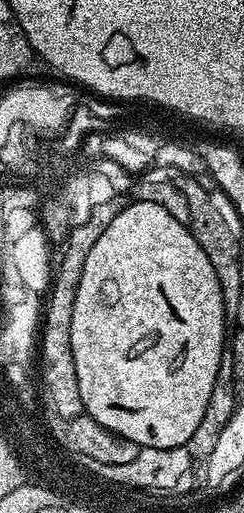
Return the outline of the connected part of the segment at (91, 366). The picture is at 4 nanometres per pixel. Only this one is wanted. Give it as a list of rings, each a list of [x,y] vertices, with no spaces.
[[[131,200],[129,204],[123,204],[119,208],[116,219],[112,219],[112,223],[104,227],[104,235],[100,235],[100,239],[92,243],[92,251],[88,251],[84,259],[84,271],[80,275],[79,289],[76,291],[75,305],[72,307],[71,323],[72,359],[75,361],[76,377],[79,379],[80,397],[83,399],[85,416],[96,419],[96,423],[108,427],[108,431],[116,435],[124,435],[134,445],[144,449],[187,446],[189,439],[195,434],[196,427],[204,418],[213,384],[216,383],[224,346],[228,341],[228,314],[224,299],[220,295],[220,279],[216,279],[216,271],[212,271],[208,255],[204,255],[204,247],[196,243],[189,225],[180,223],[164,207],[157,206],[154,202]]]

